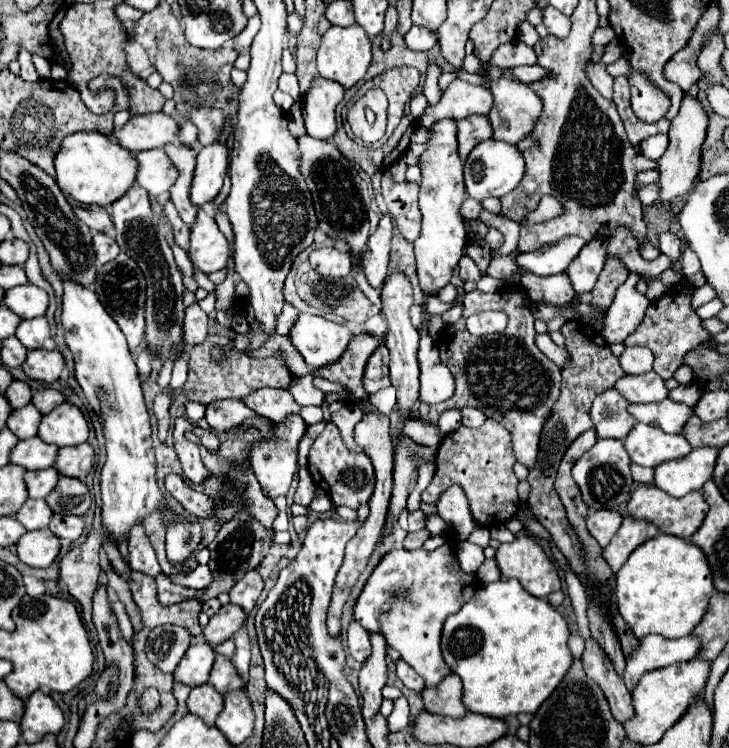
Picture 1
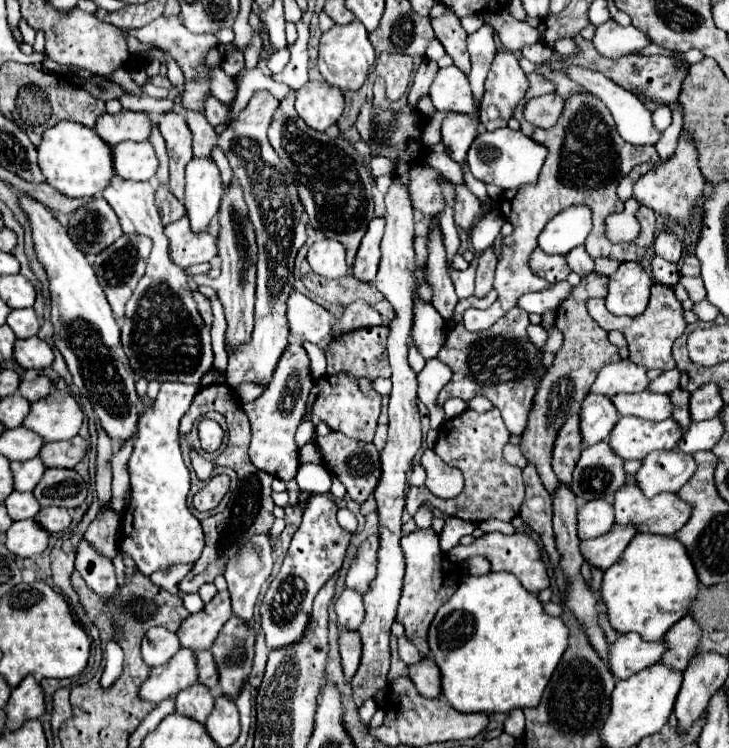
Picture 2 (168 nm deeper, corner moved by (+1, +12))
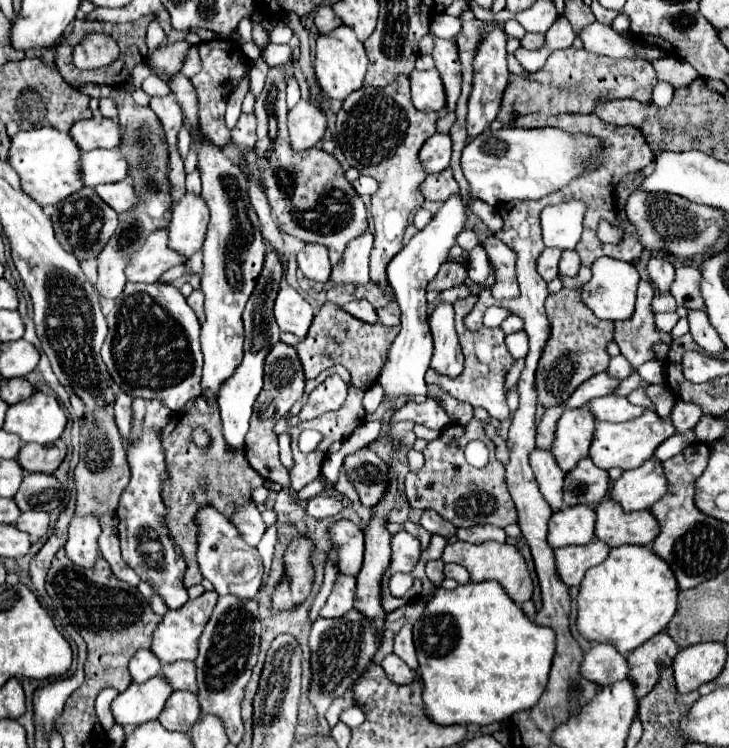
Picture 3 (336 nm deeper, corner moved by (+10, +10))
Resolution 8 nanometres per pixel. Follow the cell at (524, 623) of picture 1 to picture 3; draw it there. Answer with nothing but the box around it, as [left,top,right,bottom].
[414,580,556,724]

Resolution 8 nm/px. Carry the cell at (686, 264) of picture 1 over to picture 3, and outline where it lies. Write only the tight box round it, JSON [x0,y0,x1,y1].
[670,266,704,308]

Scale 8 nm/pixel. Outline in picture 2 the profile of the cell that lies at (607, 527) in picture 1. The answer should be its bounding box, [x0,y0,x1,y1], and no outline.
[577,500,613,540]

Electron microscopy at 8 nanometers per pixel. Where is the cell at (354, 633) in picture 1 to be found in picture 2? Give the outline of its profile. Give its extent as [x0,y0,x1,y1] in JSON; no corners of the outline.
[335,588,365,630]

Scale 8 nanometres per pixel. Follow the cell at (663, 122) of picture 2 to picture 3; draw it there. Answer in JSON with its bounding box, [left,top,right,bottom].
[652,82,674,108]

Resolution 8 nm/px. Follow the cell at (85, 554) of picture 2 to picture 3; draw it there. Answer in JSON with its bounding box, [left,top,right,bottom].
[64,516,100,568]

